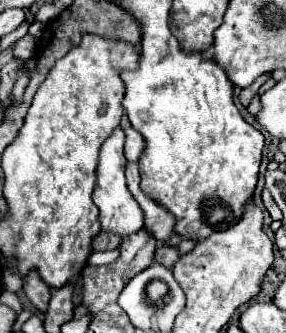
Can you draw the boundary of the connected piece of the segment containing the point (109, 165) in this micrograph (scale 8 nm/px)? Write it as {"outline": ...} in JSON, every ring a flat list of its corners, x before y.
{"outline":[[118,126,114,130,112,136,108,136,108,140,104,142,104,146,100,148,100,162,96,168,96,186,94,186,94,204,100,210,100,224,102,230,110,230,118,236,128,236,134,234,136,230,140,230,140,226,144,226,144,218,142,218,142,210,140,206,134,202,132,194,128,194,126,188,126,178,124,178,124,166,126,166,126,158,124,158,124,130]]}

